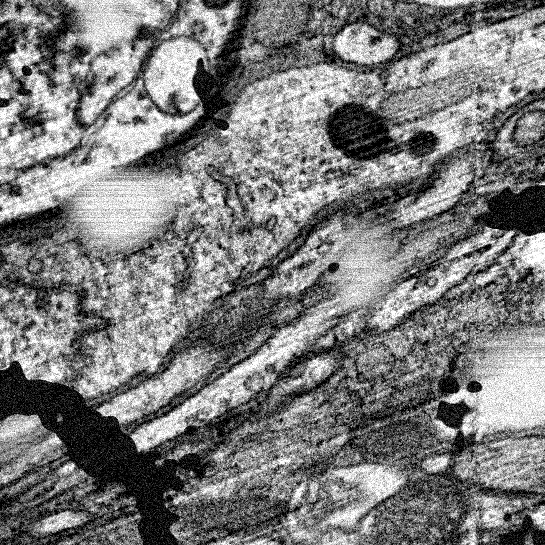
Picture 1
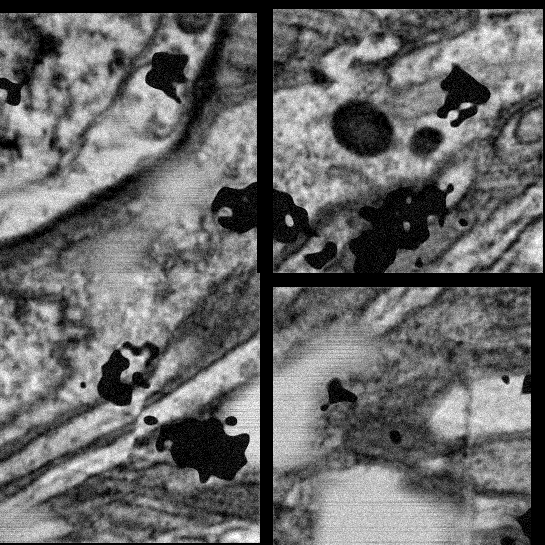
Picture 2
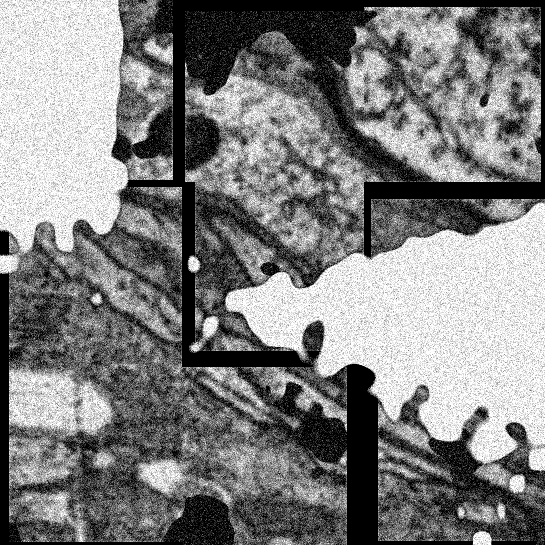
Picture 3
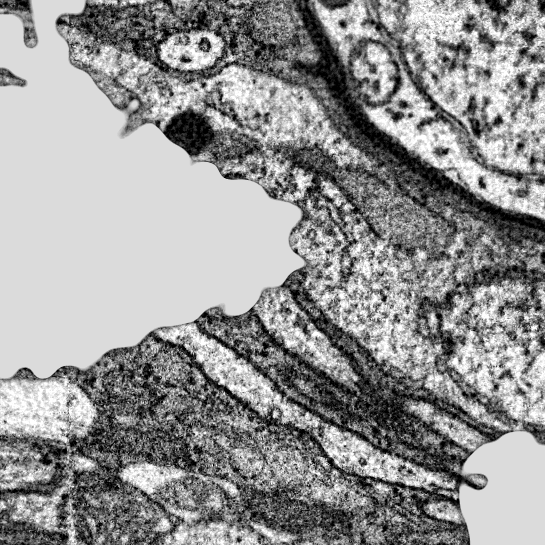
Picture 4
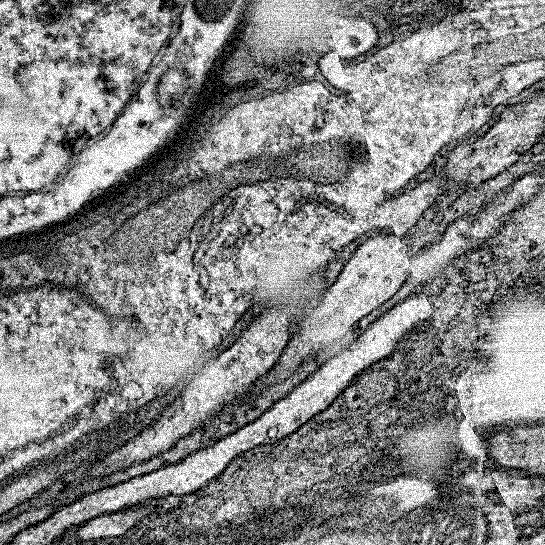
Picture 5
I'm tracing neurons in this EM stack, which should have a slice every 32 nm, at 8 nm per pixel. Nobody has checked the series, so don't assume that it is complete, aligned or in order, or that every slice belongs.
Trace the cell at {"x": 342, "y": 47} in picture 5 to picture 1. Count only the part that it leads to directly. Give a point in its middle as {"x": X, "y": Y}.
{"x": 361, "y": 43}

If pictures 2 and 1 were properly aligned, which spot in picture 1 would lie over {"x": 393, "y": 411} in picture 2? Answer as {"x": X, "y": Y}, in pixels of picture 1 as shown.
{"x": 400, "y": 409}

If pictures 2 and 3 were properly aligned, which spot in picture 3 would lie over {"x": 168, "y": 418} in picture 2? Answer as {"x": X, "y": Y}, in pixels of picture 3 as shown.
{"x": 385, "y": 427}

